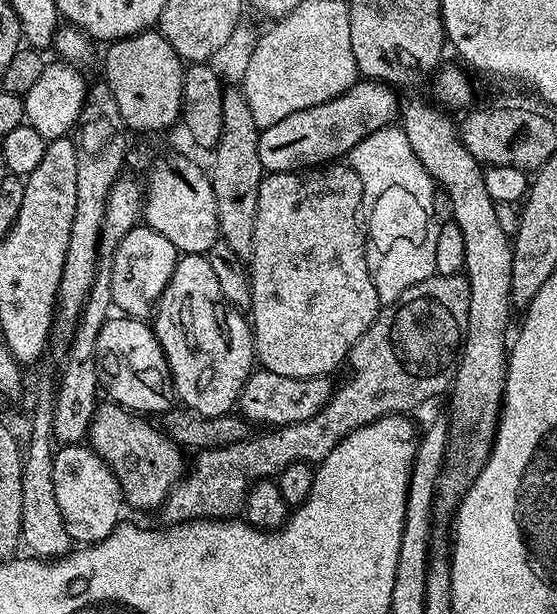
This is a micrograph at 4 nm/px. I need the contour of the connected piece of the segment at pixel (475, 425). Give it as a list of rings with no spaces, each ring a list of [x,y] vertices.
[[[424,99],[403,100],[398,111],[399,126],[404,128],[406,138],[410,140],[410,149],[422,161],[426,173],[430,173],[433,184],[443,194],[450,197],[453,206],[451,222],[462,229],[462,237],[466,240],[466,261],[463,274],[468,281],[470,301],[468,302],[468,324],[464,334],[464,346],[460,348],[460,363],[456,367],[456,378],[452,380],[452,415],[448,421],[448,457],[444,461],[444,471],[438,477],[438,489],[432,506],[432,518],[437,524],[453,522],[460,502],[474,485],[474,481],[482,473],[486,461],[492,452],[492,440],[496,437],[496,424],[500,421],[500,409],[504,405],[504,378],[508,375],[508,352],[510,331],[508,335],[508,318],[514,314],[512,290],[510,289],[510,273],[512,272],[512,245],[510,237],[498,225],[496,204],[490,193],[486,193],[484,180],[485,168],[462,145],[457,120],[451,119],[449,112],[435,102],[427,103]]]

